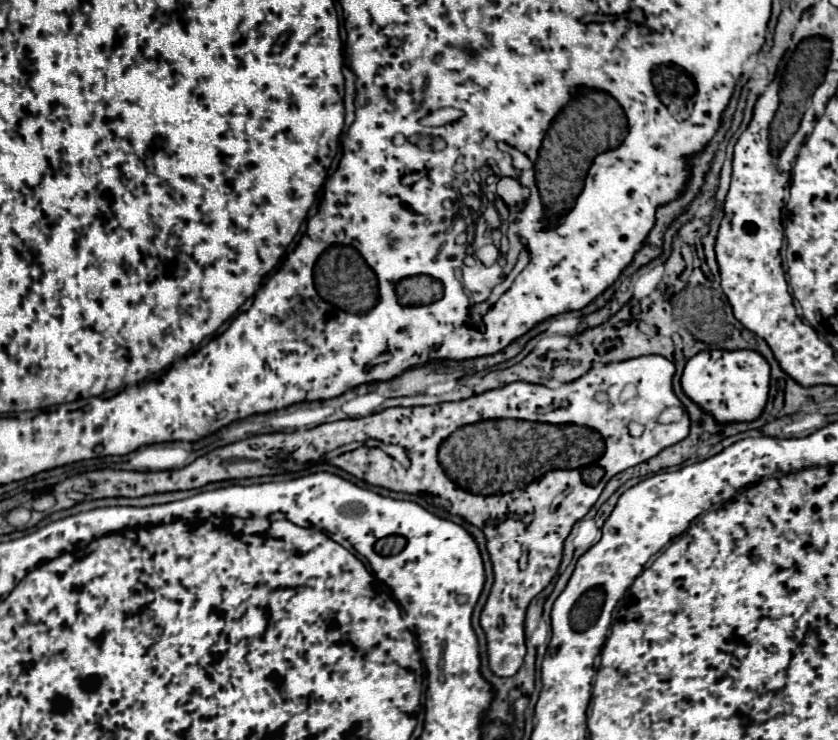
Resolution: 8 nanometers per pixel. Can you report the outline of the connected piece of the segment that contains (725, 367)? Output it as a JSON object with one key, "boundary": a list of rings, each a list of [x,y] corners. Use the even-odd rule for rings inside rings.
{"boundary":[[[704,350],[688,360],[682,374],[682,388],[686,396],[708,412],[716,424],[752,422],[756,420],[768,400],[770,366],[754,350]]]}

